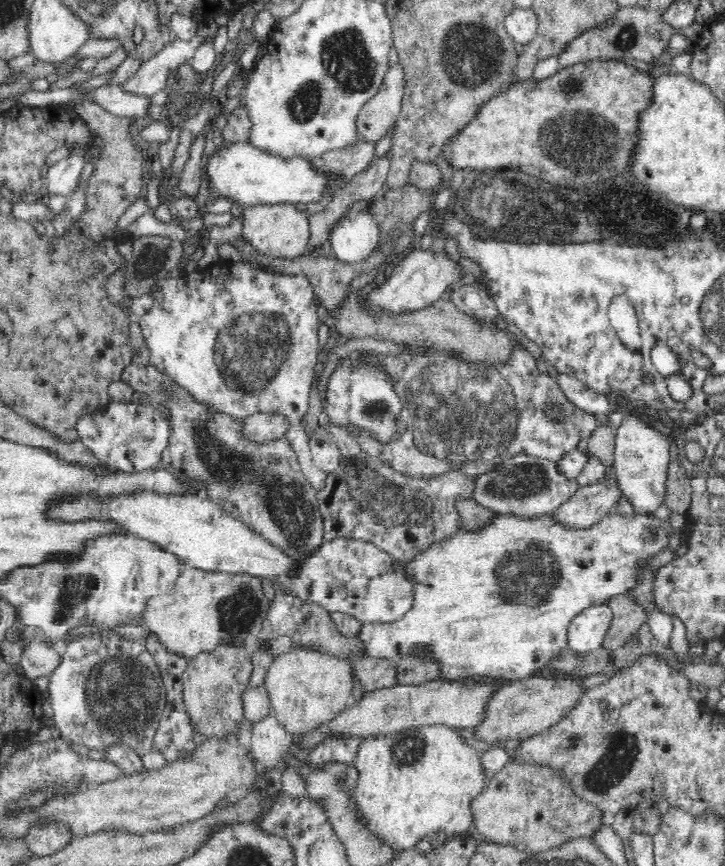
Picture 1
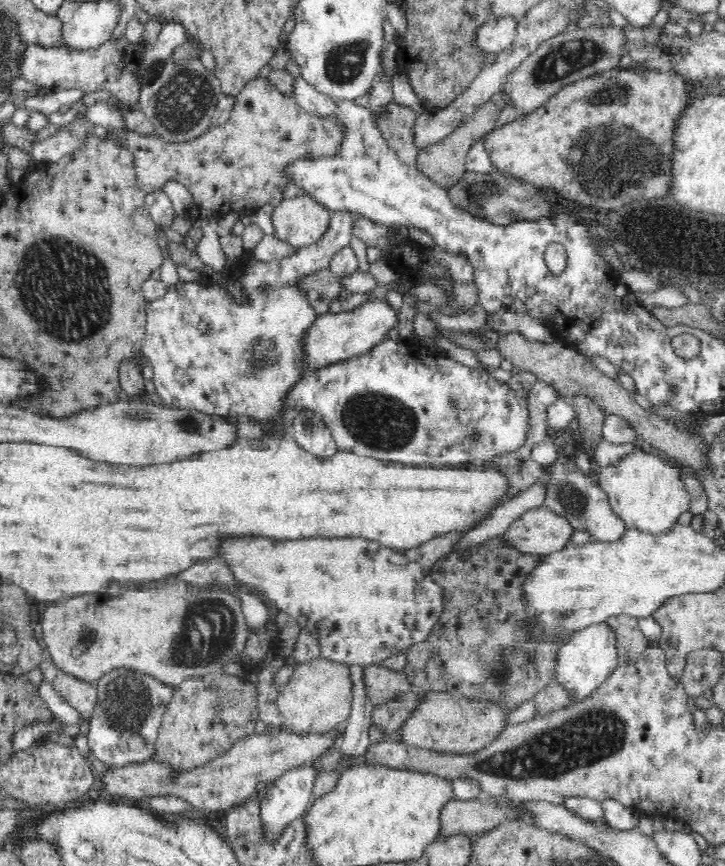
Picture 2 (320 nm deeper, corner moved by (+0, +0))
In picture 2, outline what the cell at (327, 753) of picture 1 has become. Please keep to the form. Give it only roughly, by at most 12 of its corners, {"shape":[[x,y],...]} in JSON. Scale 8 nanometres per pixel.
{"shape":[[312,764],[288,769],[259,795],[268,839],[312,803]]}

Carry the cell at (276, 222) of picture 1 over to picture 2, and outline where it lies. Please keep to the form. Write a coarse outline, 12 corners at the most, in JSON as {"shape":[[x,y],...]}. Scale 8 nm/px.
{"shape":[[309,196],[272,210],[274,237],[292,249],[322,238],[331,214]]}

